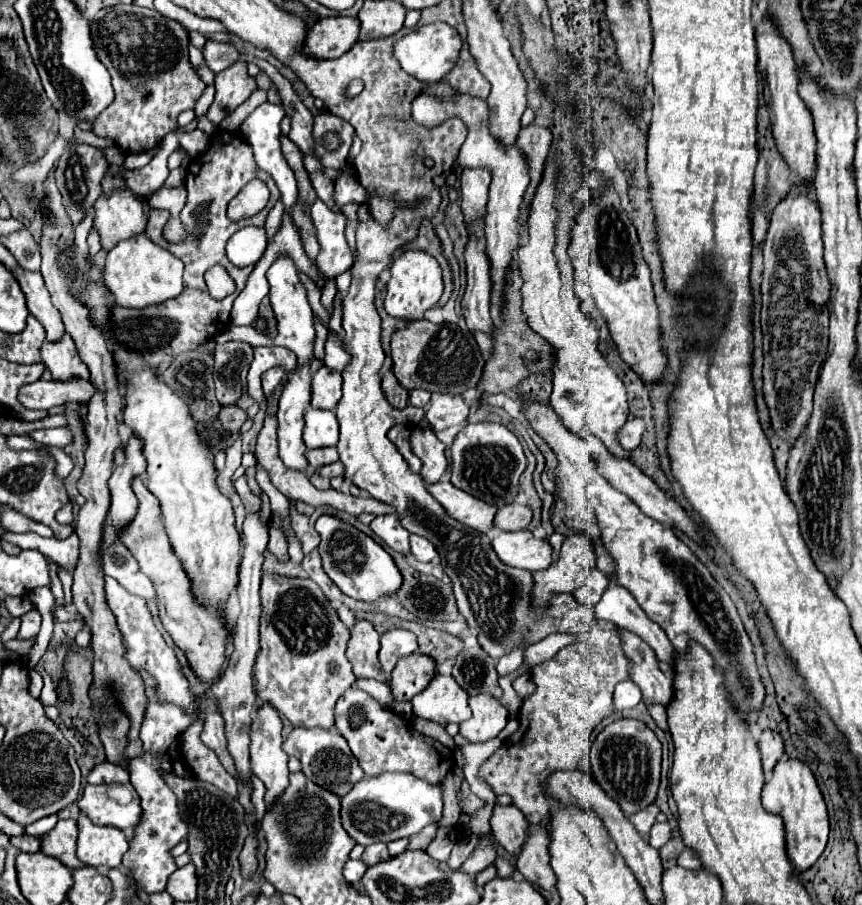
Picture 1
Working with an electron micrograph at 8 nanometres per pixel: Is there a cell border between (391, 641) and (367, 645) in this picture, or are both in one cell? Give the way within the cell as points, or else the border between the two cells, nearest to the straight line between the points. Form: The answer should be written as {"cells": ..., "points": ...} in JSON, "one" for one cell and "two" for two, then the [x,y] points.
{"cells":"two","points":[[381,635],[381,638],[379,639],[379,661],[382,670],[387,675],[390,676]]}

